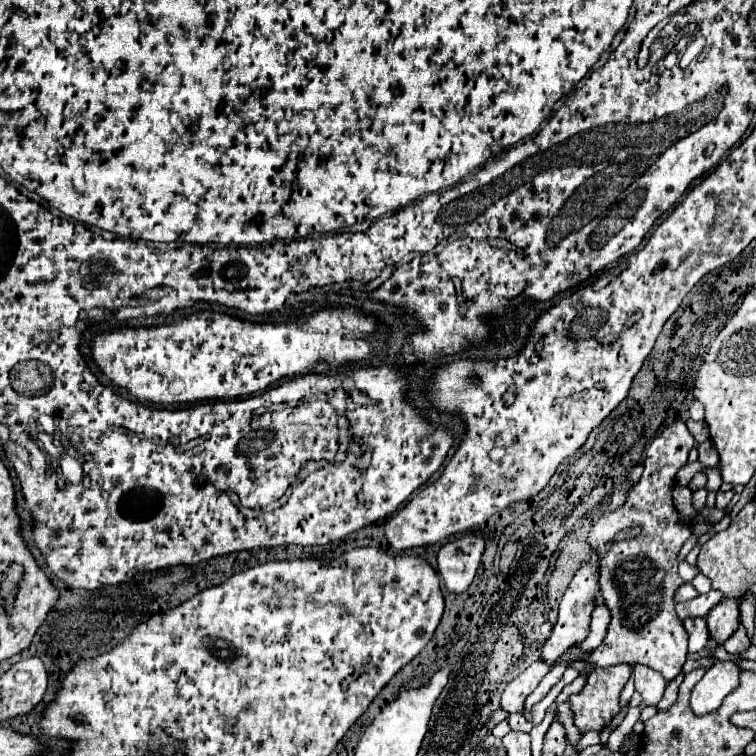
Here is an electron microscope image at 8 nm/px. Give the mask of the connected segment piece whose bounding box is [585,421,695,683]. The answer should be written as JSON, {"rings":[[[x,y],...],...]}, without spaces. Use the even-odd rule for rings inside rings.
{"rings":[[[675,421],[673,425],[665,427],[645,449],[645,471],[641,479],[629,489],[627,499],[621,507],[617,507],[611,513],[605,513],[589,531],[587,543],[591,545],[593,553],[599,559],[599,587],[601,595],[605,599],[605,605],[611,613],[611,623],[607,627],[607,635],[603,643],[585,659],[591,667],[609,667],[609,665],[636,664],[647,665],[655,671],[661,671],[665,681],[669,683],[675,679],[675,675],[681,673],[681,667],[687,657],[687,631],[683,629],[683,621],[675,613],[675,591],[683,585],[683,579],[677,573],[677,557],[683,547],[683,543],[691,537],[691,523],[683,521],[673,505],[673,487],[675,487],[675,473],[687,463],[687,455],[693,447],[693,437],[687,431],[687,425],[683,421]],[[635,525],[641,527],[641,533],[609,543],[609,533],[619,533],[623,529],[633,529]]]}

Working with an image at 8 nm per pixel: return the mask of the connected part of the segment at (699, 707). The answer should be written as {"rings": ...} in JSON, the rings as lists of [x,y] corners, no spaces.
{"rings":[[[715,661],[691,693],[693,713],[707,715],[715,711],[721,705],[721,701],[739,685],[739,675],[741,675],[741,669],[737,663]]]}

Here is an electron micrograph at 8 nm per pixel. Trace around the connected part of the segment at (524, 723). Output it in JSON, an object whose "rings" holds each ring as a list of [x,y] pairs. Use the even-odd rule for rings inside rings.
{"rings":[[[521,713],[510,714],[507,721],[510,725],[510,728],[514,731],[523,731],[529,733],[531,729],[536,726],[531,723],[531,719],[525,719],[524,715],[521,715]]]}

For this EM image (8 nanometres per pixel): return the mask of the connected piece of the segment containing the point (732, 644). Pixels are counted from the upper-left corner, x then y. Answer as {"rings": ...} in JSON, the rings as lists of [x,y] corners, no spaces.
{"rings":[[[739,625],[739,629],[723,643],[723,647],[725,647],[729,653],[741,653],[741,651],[749,649],[749,647],[751,647],[751,641],[749,641],[749,637],[747,637],[747,633],[745,633],[745,627]]]}

